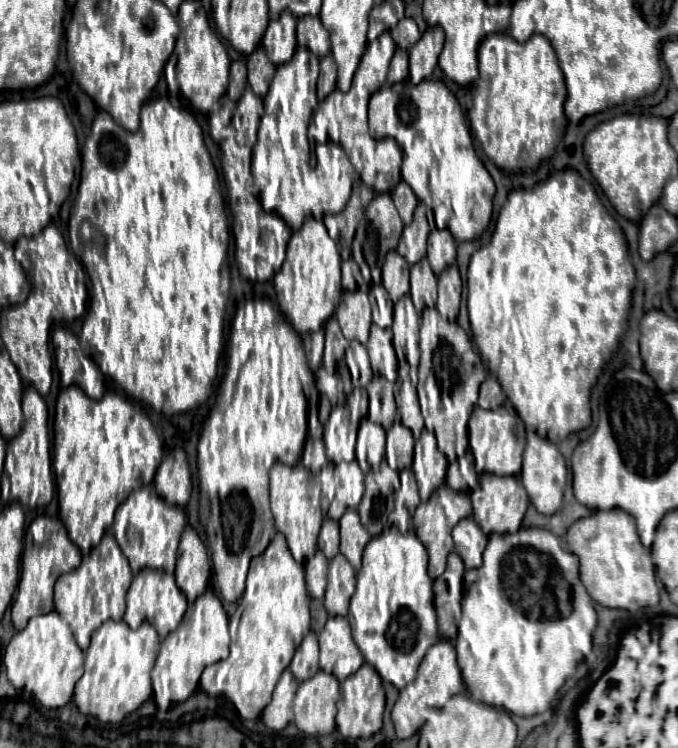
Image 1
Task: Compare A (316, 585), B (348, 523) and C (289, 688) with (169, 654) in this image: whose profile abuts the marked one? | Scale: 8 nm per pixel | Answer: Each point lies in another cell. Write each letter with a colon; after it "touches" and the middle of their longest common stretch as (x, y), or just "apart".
A: apart
B: apart
C: apart

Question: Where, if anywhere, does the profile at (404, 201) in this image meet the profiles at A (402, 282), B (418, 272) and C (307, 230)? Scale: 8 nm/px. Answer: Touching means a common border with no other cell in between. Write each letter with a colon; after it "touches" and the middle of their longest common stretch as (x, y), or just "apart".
A: apart
B: apart
C: apart

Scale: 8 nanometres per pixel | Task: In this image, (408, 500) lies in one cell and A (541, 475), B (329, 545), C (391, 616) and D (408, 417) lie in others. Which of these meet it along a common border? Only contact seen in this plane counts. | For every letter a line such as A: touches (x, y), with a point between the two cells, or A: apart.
A: apart
B: apart
C: touches (398, 528)
D: apart

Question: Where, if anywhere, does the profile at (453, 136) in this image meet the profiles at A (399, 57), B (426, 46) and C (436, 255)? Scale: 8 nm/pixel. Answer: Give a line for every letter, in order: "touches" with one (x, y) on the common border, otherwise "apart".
A: touches (396, 82)
B: touches (418, 82)
C: touches (449, 232)

